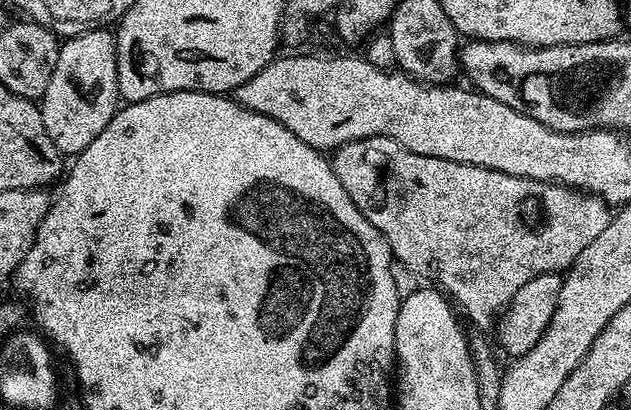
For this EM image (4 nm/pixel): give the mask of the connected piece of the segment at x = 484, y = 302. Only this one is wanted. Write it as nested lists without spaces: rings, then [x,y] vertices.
[[[381,135],[350,141],[346,145],[336,148],[331,152],[330,162],[338,181],[342,181],[342,189],[346,189],[346,193],[350,193],[350,201],[354,201],[354,205],[358,205],[358,209],[370,221],[370,225],[374,225],[374,229],[378,229],[382,233],[382,237],[386,237],[395,262],[406,265],[412,270],[413,275],[421,280],[431,281],[437,288],[447,292],[454,300],[455,306],[465,316],[468,314],[477,323],[475,326],[480,329],[487,329],[486,327],[491,323],[493,326],[494,320],[518,293],[518,289],[522,285],[526,285],[526,281],[534,281],[534,277],[539,275],[567,272],[578,257],[578,253],[582,253],[582,249],[586,249],[586,245],[590,245],[590,241],[594,241],[594,237],[598,237],[598,233],[602,233],[602,229],[606,229],[606,225],[613,217],[609,204],[605,203],[603,199],[599,199],[597,195],[578,191],[574,187],[562,187],[558,183],[543,183],[537,179],[498,173],[478,165],[446,161],[442,157],[422,157],[422,153],[410,153],[410,149],[398,145],[398,141]]]

